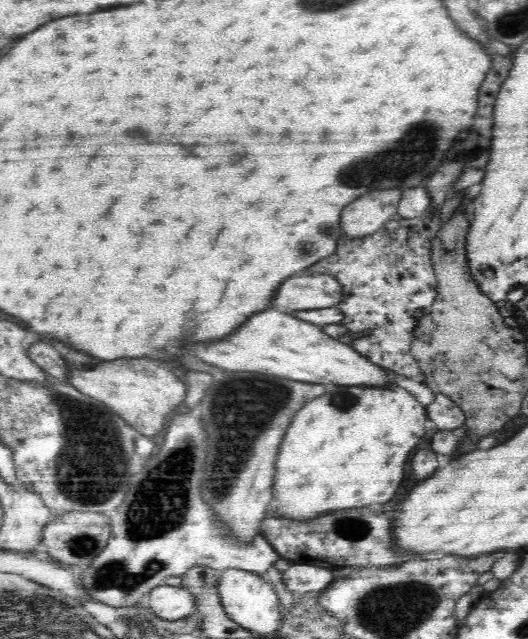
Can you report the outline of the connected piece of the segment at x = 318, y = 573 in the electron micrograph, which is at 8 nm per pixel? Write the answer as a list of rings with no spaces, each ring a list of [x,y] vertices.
[[[312,564],[293,565],[289,573],[284,574],[284,583],[295,596],[306,592],[323,591],[334,579],[332,569]]]

